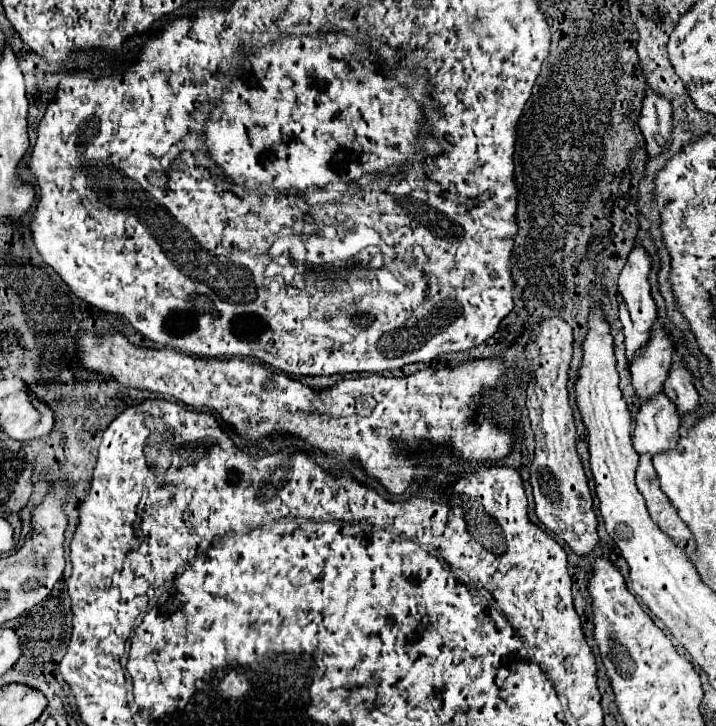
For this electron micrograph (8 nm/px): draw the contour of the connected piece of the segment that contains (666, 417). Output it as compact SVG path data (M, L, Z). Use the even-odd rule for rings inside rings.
M665 394L641 404L637 426L633 430L633 448L637 454L659 454L679 442L679 414Z

